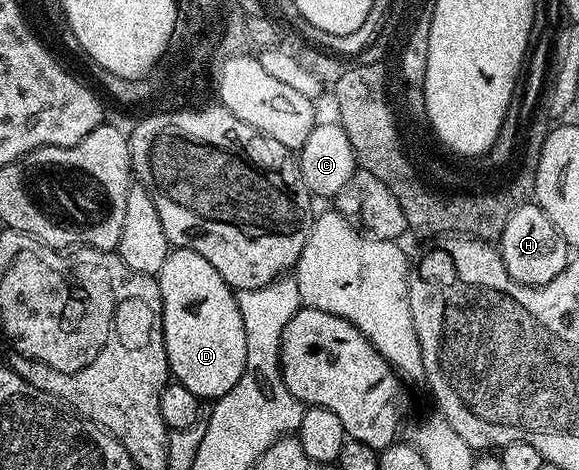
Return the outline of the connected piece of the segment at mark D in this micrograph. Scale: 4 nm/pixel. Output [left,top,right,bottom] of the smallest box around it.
[155,249,247,400]

